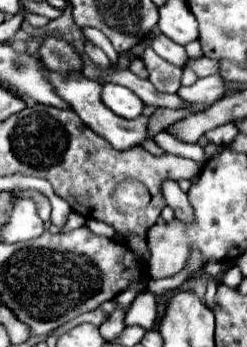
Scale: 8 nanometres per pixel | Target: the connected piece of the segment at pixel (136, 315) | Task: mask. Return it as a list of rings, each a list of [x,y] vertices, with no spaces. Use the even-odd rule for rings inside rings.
[[[141,291],[131,303],[125,317],[127,317],[127,325],[141,325],[147,331],[153,329],[153,323],[157,319],[155,295],[151,291]]]

